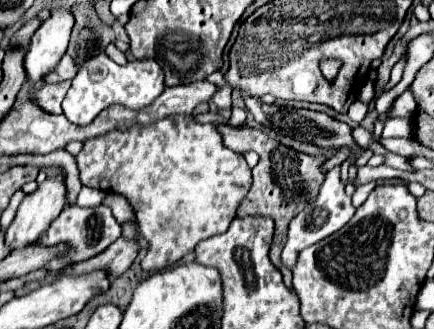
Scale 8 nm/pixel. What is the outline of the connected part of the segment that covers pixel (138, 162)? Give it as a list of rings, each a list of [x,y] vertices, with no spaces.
[[[171,114],[151,124],[133,124],[127,130],[91,138],[83,144],[75,160],[83,186],[117,192],[131,202],[137,214],[139,232],[149,242],[149,254],[141,262],[143,270],[149,272],[175,264],[185,254],[193,252],[201,240],[225,232],[235,218],[235,208],[251,186],[251,168],[245,158],[223,146],[221,134],[213,124],[199,124],[187,114]]]

